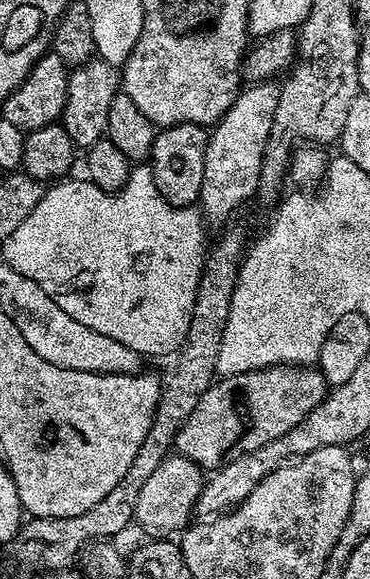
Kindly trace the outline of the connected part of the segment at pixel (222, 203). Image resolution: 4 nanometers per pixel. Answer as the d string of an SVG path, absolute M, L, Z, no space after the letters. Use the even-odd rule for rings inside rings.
M274 81L247 86L239 90L222 120L213 124L206 141L200 196L200 210L207 220L226 219L237 207L255 198L264 149L268 145L268 133L272 133L272 117L276 117L281 92L281 86Z

